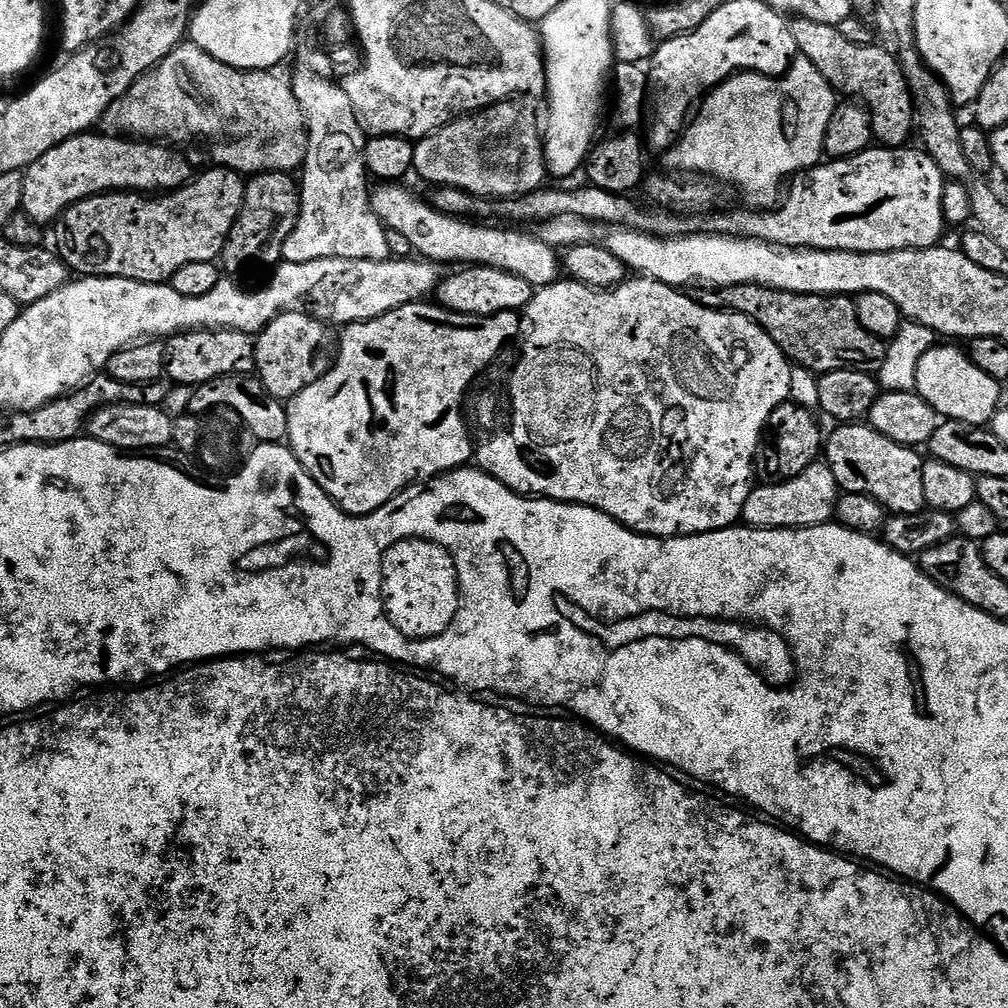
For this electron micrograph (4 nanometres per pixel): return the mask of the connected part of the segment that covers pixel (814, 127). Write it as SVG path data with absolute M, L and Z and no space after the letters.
M797 55L791 68L779 78L762 76L759 72L739 73L734 82L719 84L704 97L680 139L663 153L664 168L680 174L699 174L713 181L721 180L724 184L736 184L737 190L749 200L745 200L749 205L771 210L772 188L777 188L776 180L783 180L780 172L790 178L795 172L807 172L821 163L826 126L837 103L837 93L828 85L828 80L818 74L818 66L802 55Z

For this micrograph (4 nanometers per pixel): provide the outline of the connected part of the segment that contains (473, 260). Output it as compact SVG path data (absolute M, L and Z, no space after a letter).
M400 182L377 183L370 192L372 213L383 222L385 228L402 233L417 257L441 266L494 266L524 278L536 290L561 279L562 260L557 249L542 242L539 237L506 232L502 228L482 228L478 225L481 223L459 216L447 216L445 212L438 211L435 203L428 201L427 204L422 197L415 196L404 186Z

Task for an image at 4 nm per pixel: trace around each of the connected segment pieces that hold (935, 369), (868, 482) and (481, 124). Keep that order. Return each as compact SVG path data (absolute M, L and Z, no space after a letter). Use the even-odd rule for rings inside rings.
M933 346L926 354L922 354L922 360L917 366L914 391L926 398L926 402L934 406L936 415L944 420L957 420L981 426L991 425L994 414L1002 407L1001 381L990 378L986 370L978 370L978 366L974 366L971 356L963 347L940 347Z
M844 422L833 428L836 429L826 436L826 462L844 492L866 494L892 514L918 514L924 511L926 493L922 487L922 466L925 457L917 449L902 446L894 442L894 438L886 438L886 434L878 434L878 430L871 428L867 422Z
M513 98L503 100L500 104L494 104L491 108L484 109L483 112L473 112L466 116L461 116L447 124L445 128L439 128L437 132L430 136L424 137L414 147L414 162L412 163L415 175L420 175L426 183L431 186L439 186L442 188L460 188L464 192L468 192L472 196L487 198L493 202L497 200L514 200L518 196L529 196L532 192L539 192L546 184L546 169L544 167L544 154L542 151L542 132L538 127L538 116L536 120L536 112L530 105L524 104L523 99Z

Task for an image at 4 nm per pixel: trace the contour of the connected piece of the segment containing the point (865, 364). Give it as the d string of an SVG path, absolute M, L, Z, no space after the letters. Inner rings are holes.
M739 284L715 290L704 290L699 293L699 302L707 308L718 308L725 312L737 312L739 316L750 318L764 332L770 334L773 342L782 349L793 365L809 368L811 372L823 374L849 368L877 374L887 360L888 345L870 334L858 322L856 307L847 296L811 296L774 290L757 284Z

